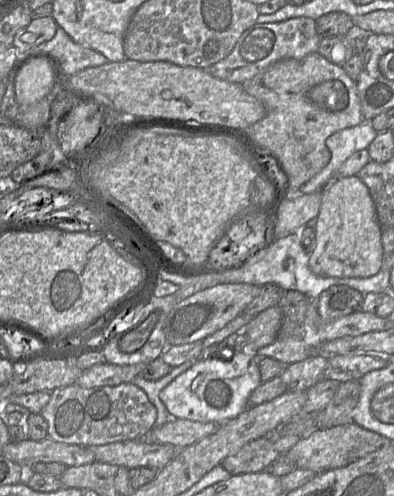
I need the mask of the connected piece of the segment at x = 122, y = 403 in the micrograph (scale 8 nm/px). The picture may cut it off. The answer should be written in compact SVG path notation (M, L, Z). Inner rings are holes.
M132 382L93 388L75 383L56 388L40 414L48 424L49 438L82 446L143 439L155 426L157 418L156 408L147 394Z

